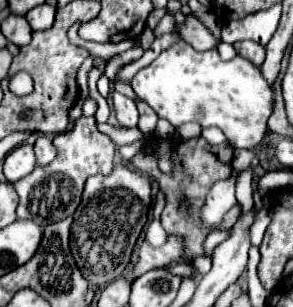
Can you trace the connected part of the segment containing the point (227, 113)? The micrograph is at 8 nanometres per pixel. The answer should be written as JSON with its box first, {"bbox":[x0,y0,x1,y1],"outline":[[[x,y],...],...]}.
{"bbox":[131,38,273,148],"outline":[[[177,38],[177,42],[163,50],[149,66],[141,68],[131,80],[131,88],[143,102],[147,102],[157,112],[159,118],[169,120],[175,128],[185,122],[199,122],[203,128],[217,126],[223,130],[227,140],[235,144],[235,148],[257,148],[257,144],[263,140],[263,134],[267,132],[267,120],[273,112],[271,86],[265,84],[265,78],[255,64],[241,56],[225,62],[215,48],[213,52],[197,52],[183,38]]]}

